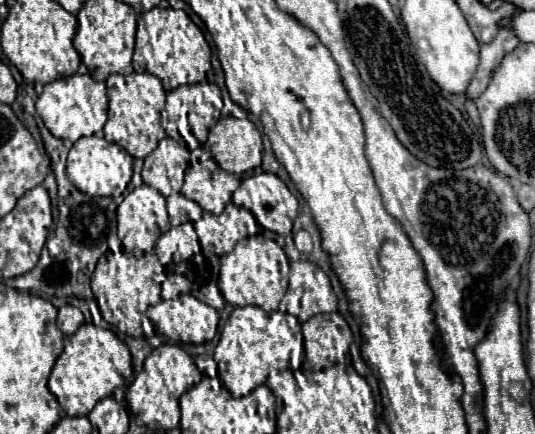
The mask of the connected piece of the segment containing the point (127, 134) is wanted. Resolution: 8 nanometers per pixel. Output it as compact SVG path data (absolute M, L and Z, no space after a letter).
M111 74L107 78L108 118L103 130L93 136L104 136L129 152L133 158L145 158L157 148L159 140L166 137L161 125L161 110L166 103L166 91L159 78L151 74Z

